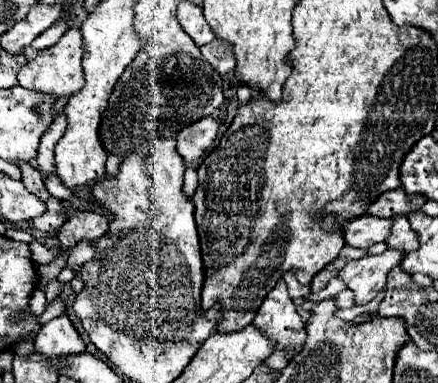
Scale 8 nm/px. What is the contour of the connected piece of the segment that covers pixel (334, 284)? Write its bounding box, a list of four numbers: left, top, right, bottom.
[307,276,346,303]

